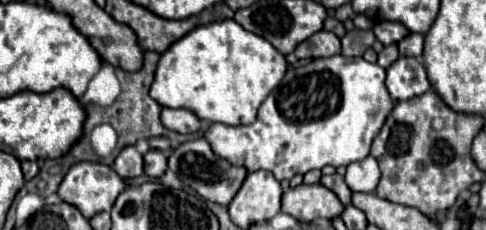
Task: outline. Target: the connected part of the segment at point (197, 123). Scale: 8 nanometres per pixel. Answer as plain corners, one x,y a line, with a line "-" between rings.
163,108
161,122
165,128
181,132
181,134
191,134
201,130
201,120
191,110
185,110
185,108
179,108
179,110

